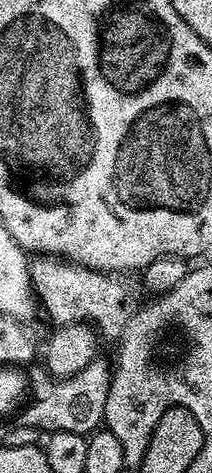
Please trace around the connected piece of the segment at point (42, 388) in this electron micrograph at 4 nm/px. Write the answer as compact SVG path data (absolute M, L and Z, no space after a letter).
M97 358L72 376L56 378L42 363L32 363L29 368L29 392L35 395L35 401L27 408L25 422L30 428L37 428L44 433L69 430L73 434L87 436L103 424L105 398L109 398L109 386L113 368L103 358Z

